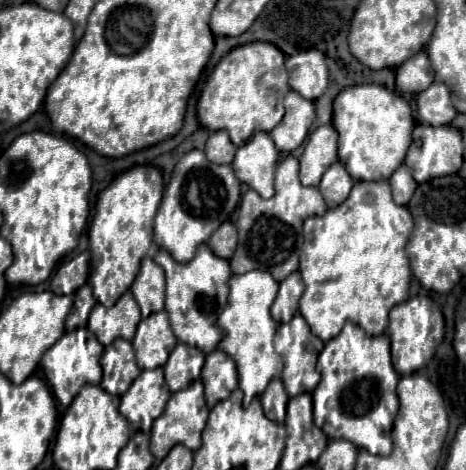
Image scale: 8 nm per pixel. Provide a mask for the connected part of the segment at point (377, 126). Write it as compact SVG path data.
M369 83L345 87L335 97L333 127L339 133L339 163L347 167L349 175L357 181L381 181L389 179L403 163L415 121L407 99L383 85Z

